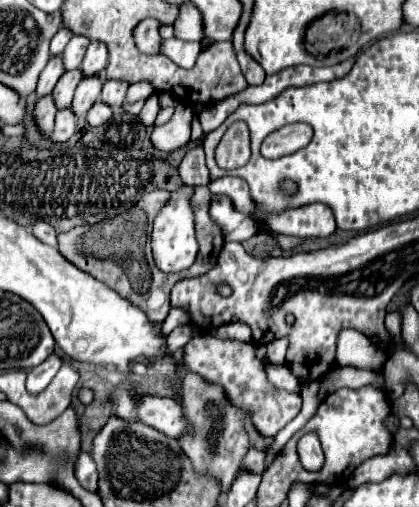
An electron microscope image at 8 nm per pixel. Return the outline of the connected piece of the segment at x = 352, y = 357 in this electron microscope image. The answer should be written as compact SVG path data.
M342 329L336 345L336 363L338 365L382 365L384 355L356 329Z

